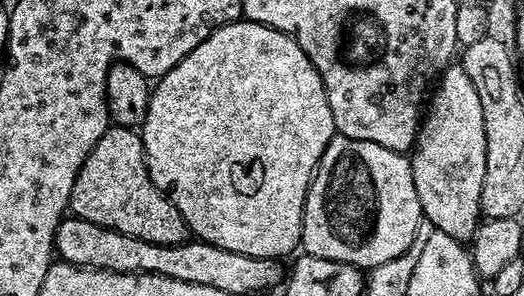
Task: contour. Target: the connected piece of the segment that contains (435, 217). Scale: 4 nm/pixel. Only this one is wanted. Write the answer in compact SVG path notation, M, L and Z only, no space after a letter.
M461 66L447 68L437 81L436 87L429 97L424 119L418 125L418 138L414 141L409 161L423 217L427 221L431 220L429 223L435 229L450 234L458 241L473 241L474 232L478 228L482 216L486 139L484 138L484 114L480 110L480 94L476 94L476 86L472 86L472 78L468 78L468 74Z

